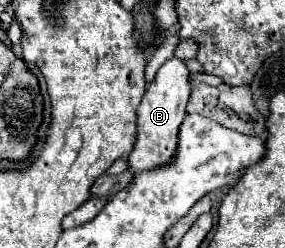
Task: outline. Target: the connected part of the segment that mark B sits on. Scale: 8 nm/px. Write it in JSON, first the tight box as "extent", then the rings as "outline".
{"extent":[129,57,191,173],"outline":[[[179,57],[167,59],[161,65],[161,69],[157,71],[155,81],[147,87],[147,93],[137,109],[139,133],[137,133],[137,143],[129,155],[129,169],[133,173],[139,173],[147,167],[159,167],[169,161],[171,153],[175,155],[177,133],[179,133],[179,127],[187,115],[185,107],[187,107],[189,93],[191,93],[191,73],[187,69],[187,65]]]}

